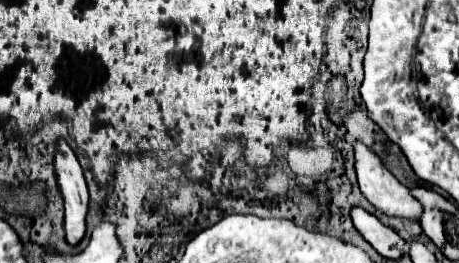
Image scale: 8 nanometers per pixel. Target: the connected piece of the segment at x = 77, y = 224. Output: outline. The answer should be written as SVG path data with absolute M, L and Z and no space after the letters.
M64 138L56 140L54 170L66 208L66 240L68 244L78 244L86 232L84 220L86 220L90 198L78 158Z

